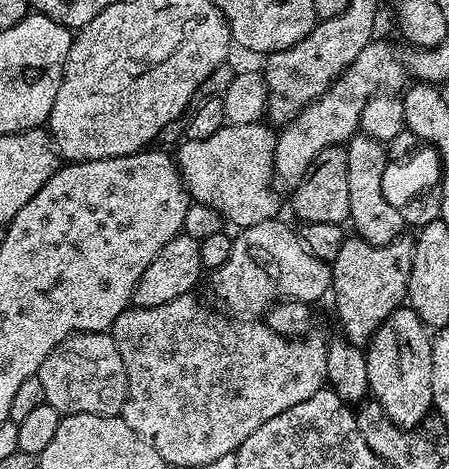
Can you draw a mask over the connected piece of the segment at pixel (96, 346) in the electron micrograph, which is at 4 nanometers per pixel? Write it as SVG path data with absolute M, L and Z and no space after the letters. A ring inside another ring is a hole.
M73 332L50 351L36 374L42 383L45 403L61 416L94 413L119 416L123 412L128 386L121 354L109 332Z

